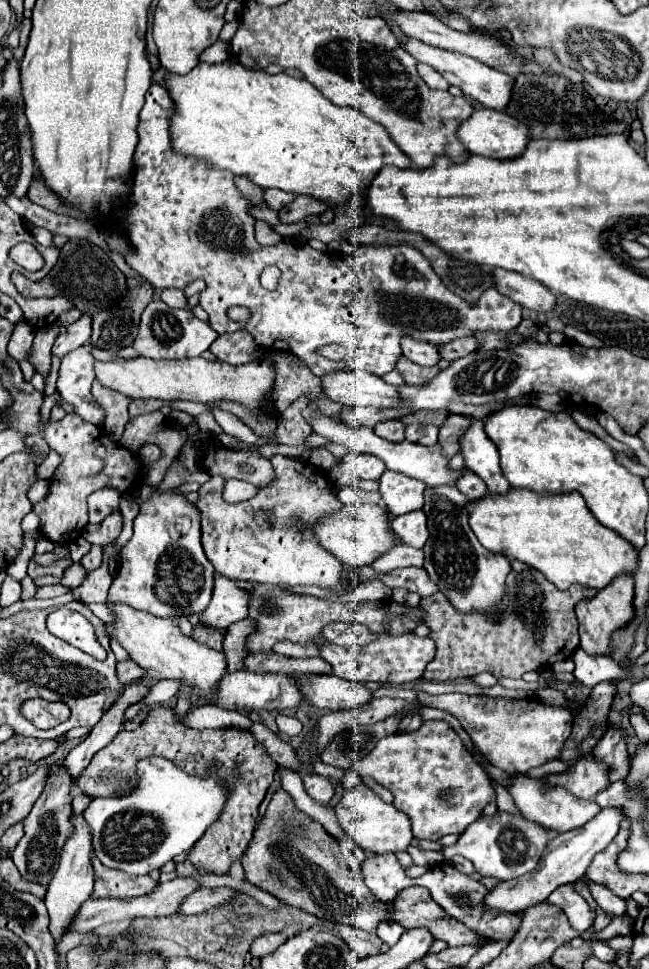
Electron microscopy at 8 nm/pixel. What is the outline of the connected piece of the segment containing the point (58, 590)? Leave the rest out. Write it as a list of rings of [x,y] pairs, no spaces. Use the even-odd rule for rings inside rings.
[[[48,585],[48,587],[38,587],[36,589],[36,599],[50,599],[50,597],[58,597],[68,593],[68,589],[64,585]]]

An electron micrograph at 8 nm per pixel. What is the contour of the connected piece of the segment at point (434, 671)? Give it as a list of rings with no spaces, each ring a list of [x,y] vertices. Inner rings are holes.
[[[514,559],[512,571],[506,579],[504,599],[498,603],[498,613],[502,617],[500,623],[494,623],[492,615],[484,615],[484,611],[456,611],[448,597],[438,591],[432,597],[422,597],[418,605],[422,615],[416,611],[406,611],[402,615],[388,617],[384,629],[388,629],[390,635],[412,633],[418,623],[424,623],[430,629],[428,637],[436,643],[436,657],[424,671],[424,679],[428,681],[454,681],[474,677],[482,671],[488,671],[494,677],[518,679],[526,671],[548,669],[556,661],[568,659],[572,651],[578,649],[578,621],[574,607],[594,595],[596,589],[582,585],[572,585],[572,589],[560,591],[540,571]],[[566,645],[570,645],[570,653],[566,653],[566,657],[554,657]]]

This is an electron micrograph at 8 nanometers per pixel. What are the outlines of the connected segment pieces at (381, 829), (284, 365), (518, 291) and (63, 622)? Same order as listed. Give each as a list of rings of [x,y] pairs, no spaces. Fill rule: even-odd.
[[[360,783],[354,789],[344,789],[342,797],[334,805],[338,823],[344,827],[344,831],[366,851],[372,853],[398,853],[406,851],[410,845],[412,831],[410,831],[410,821],[406,813],[400,813],[394,805],[386,805],[372,789],[368,789],[364,783]]]
[[[270,351],[266,353],[266,357],[272,361],[276,369],[276,381],[272,387],[270,403],[280,413],[302,395],[308,395],[310,399],[316,399],[322,395],[320,379],[314,377],[312,371],[306,365],[302,365],[292,353]]]
[[[496,269],[494,277],[496,277],[496,289],[500,293],[506,293],[506,297],[512,297],[526,309],[548,313],[556,307],[556,295],[532,277],[524,277],[508,269]]]
[[[64,607],[52,611],[48,615],[48,631],[96,659],[106,659],[106,649],[100,645],[92,623],[76,611]]]

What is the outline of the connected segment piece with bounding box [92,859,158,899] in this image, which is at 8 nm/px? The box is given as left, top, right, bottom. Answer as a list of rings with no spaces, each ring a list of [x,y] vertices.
[[[92,859],[96,871],[96,885],[92,897],[112,897],[112,899],[132,899],[146,893],[152,893],[158,887],[150,875],[130,875],[118,869],[104,867],[98,859]]]

